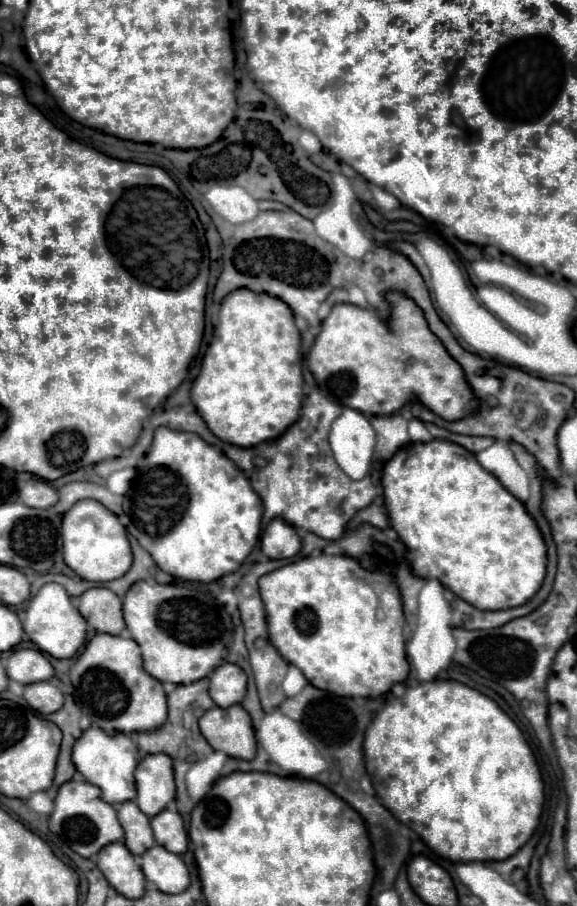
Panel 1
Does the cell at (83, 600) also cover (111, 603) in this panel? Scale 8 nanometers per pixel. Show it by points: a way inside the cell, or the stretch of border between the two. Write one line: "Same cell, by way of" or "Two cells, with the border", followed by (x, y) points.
Same cell, by way of (97, 598)

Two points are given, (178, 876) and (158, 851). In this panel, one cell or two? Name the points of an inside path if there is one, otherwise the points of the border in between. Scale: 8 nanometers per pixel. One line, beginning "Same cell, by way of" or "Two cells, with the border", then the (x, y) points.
Same cell, by way of (176, 867)

